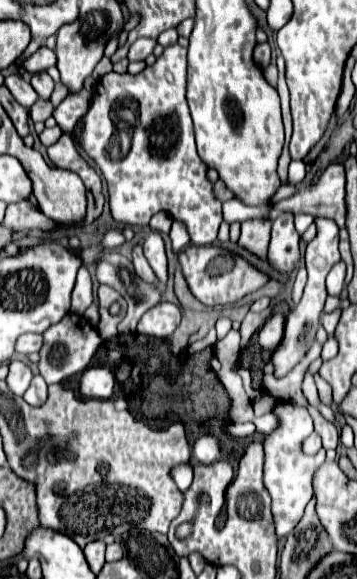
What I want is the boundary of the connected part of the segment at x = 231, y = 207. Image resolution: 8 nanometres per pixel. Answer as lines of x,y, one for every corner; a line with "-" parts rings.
230,199
230,201
224,201
222,205
222,213
224,213
224,221
228,223
234,223
234,221
248,221
252,217
260,217
260,215
267,215
272,209
273,205
263,207
252,207
244,205
242,201
238,199

